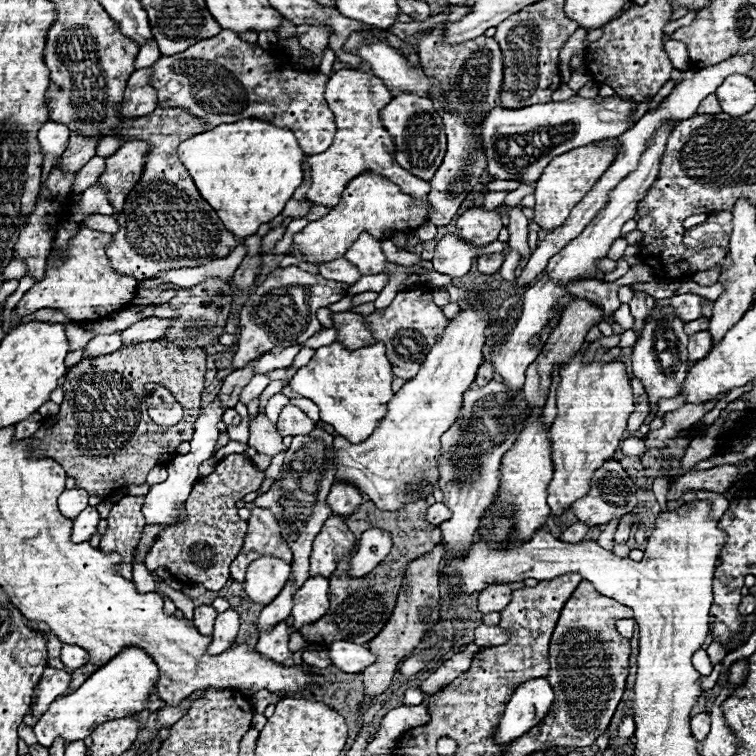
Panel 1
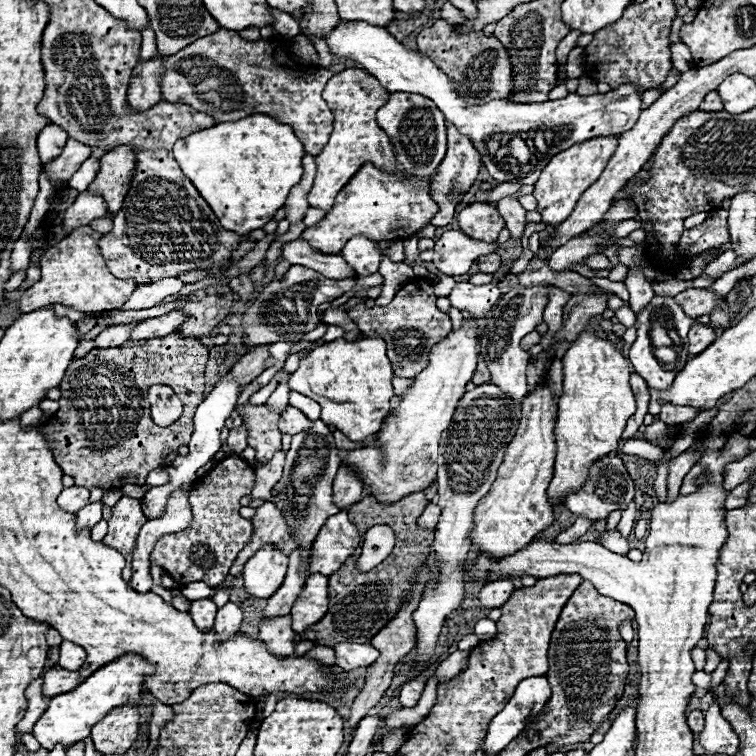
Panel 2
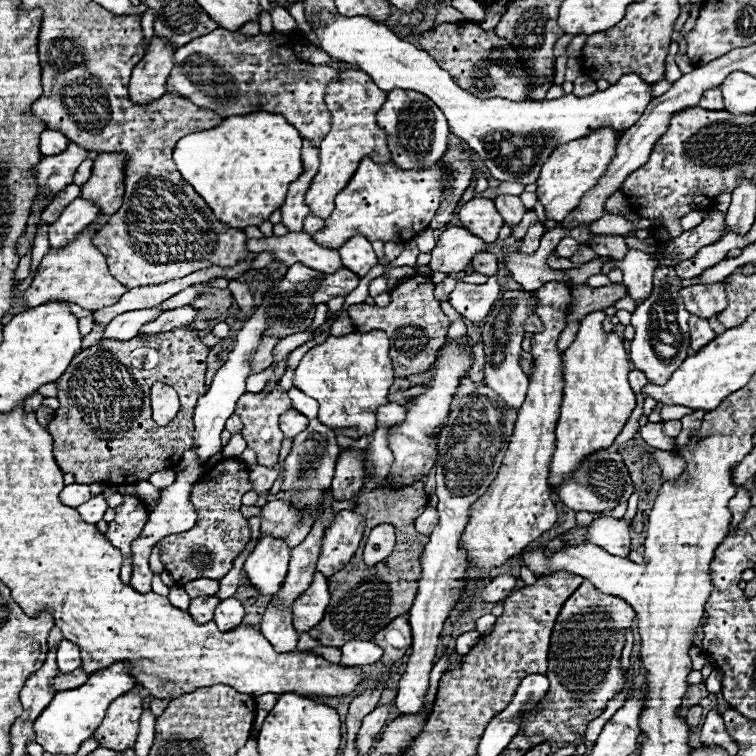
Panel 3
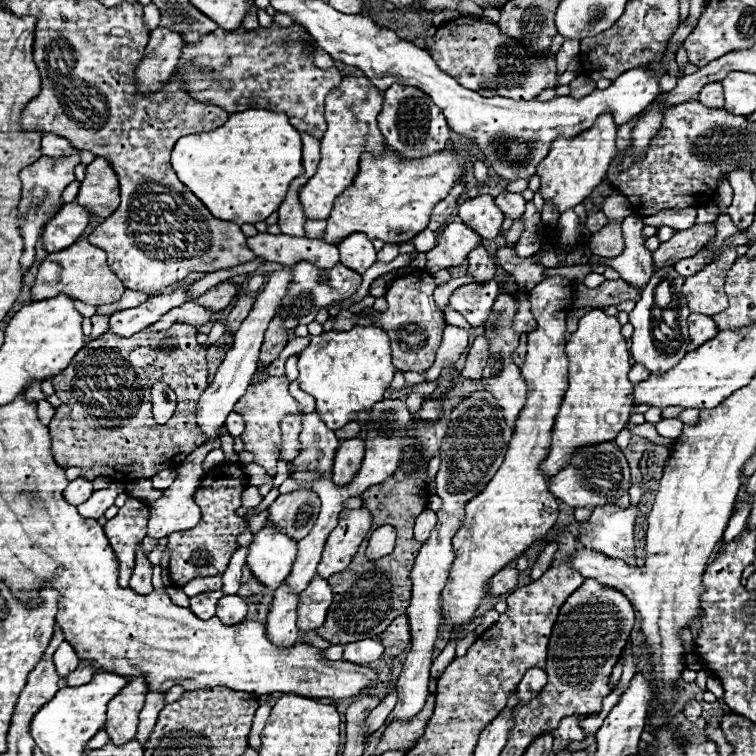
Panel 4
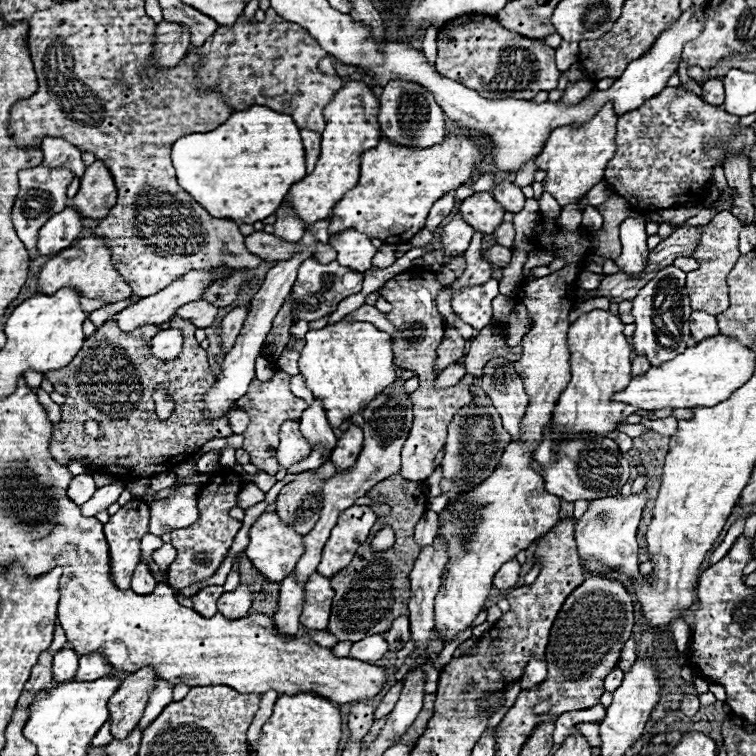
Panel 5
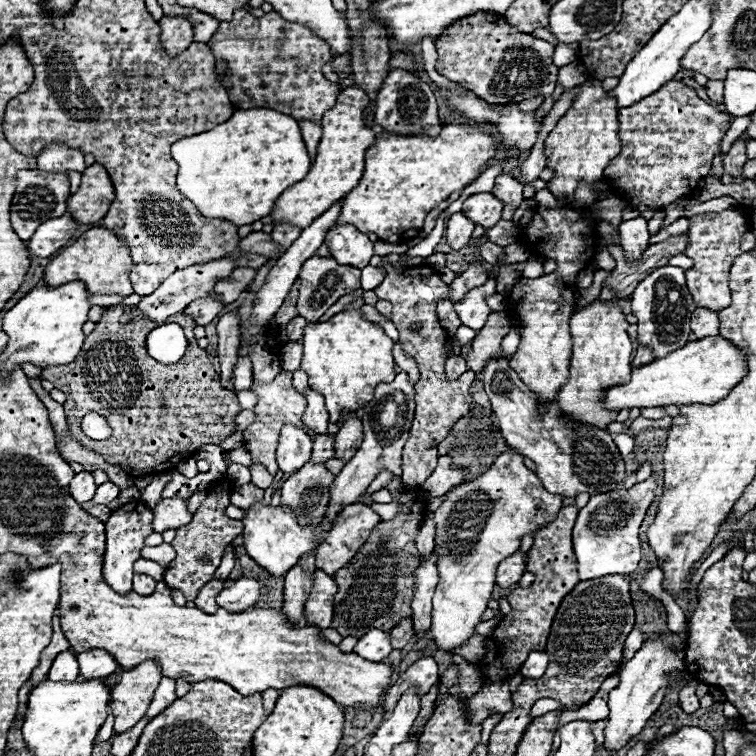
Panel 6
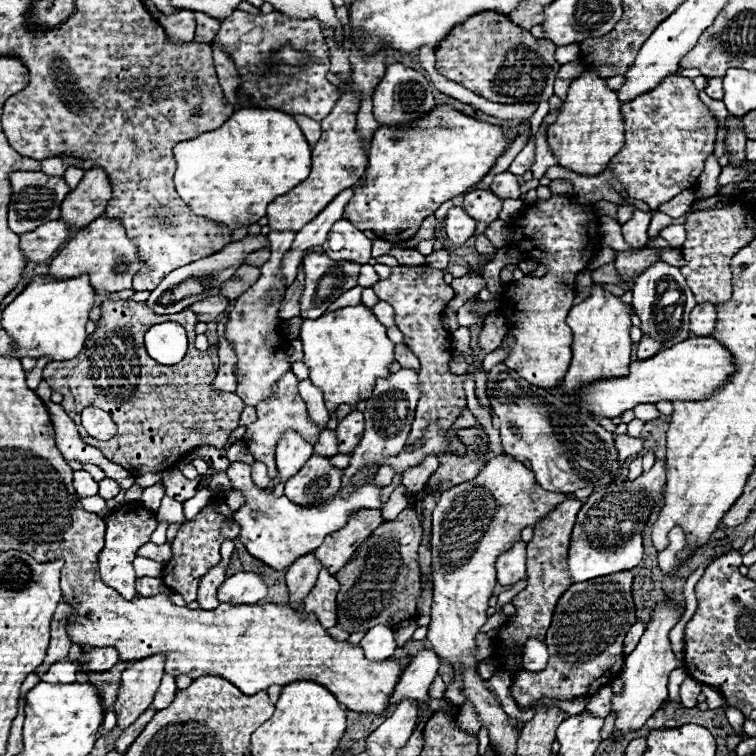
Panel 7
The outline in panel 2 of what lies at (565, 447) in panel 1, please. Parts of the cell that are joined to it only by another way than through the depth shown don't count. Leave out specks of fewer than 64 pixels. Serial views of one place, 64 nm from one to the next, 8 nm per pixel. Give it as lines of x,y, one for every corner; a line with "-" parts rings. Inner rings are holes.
600,318
590,320
590,326
580,338
566,350
564,364
564,388
558,398
558,418
554,426
556,436
556,468
548,486
550,504
562,504
566,496
578,492
586,478
588,466
618,448
626,420
636,412
636,400
630,390
628,360
616,350
616,344
606,338
594,336
594,326

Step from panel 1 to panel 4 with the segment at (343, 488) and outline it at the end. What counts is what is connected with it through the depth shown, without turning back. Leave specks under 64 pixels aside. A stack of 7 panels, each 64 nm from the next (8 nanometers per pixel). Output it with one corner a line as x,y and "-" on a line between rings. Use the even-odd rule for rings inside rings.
350,438
342,440
336,458
334,458
334,476
332,480
338,486
348,486
350,480
358,474
364,458
364,442
362,438

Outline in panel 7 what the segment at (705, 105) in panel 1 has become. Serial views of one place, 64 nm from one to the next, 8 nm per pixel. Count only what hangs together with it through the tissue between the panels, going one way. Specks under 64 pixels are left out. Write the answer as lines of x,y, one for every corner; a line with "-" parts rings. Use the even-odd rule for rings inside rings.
710,78
708,86
706,86
706,94
714,100
722,100
724,90
722,90
722,78

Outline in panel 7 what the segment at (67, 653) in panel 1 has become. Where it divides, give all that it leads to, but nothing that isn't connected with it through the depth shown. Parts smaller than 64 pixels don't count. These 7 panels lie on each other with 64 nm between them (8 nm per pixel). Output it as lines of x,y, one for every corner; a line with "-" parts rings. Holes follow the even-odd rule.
62,658
50,666
50,670
42,676
44,682
56,682
56,684
72,684
76,682
78,666
70,658

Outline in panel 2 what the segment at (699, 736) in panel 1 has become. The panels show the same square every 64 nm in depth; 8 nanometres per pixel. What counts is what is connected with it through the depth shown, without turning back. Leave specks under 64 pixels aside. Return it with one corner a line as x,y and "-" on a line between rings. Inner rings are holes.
700,710
690,712
690,714
688,714
688,726
692,728
694,736
698,736
698,734
704,730
704,714
702,714

